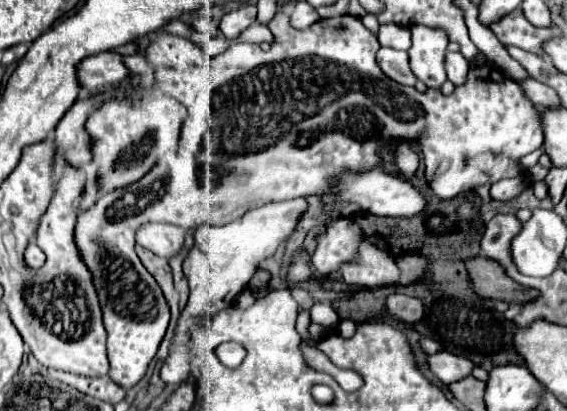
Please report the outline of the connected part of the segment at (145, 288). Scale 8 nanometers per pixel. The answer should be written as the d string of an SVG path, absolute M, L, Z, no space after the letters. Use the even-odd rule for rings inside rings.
M275 16L269 24L269 30L273 34L273 42L269 50L261 50L259 44L235 44L231 46L225 54L217 56L217 58L207 58L205 52L201 48L195 48L189 40L173 36L173 34L165 34L161 32L159 38L155 42L149 44L147 48L147 60L151 62L153 70L155 70L155 80L157 86L173 96L175 100L179 100L185 108L187 108L187 116L205 116L205 134L199 134L199 130L191 128L191 134L185 138L183 132L183 162L185 162L185 170L151 170L145 178L141 178L139 182L127 186L127 188L119 188L107 194L101 194L101 198L97 198L97 202L87 208L81 210L77 216L77 228L75 228L75 240L77 240L77 250L81 252L81 260L85 260L85 266L89 268L91 276L93 276L93 284L97 288L97 296L99 296L99 304L101 304L101 312L103 312L103 324L107 330L107 356L109 356L109 378L123 386L125 390L129 390L131 386L135 386L147 372L149 362L153 360L153 356L157 354L157 348L161 344L161 338L165 336L167 324L169 324L169 304L163 298L163 292L159 288L159 284L153 280L153 276L145 270L145 266L141 264L141 260L135 254L135 232L141 224L147 222L165 222L165 224L173 224L173 226L181 226L181 228L199 228L203 224L227 224L239 216L243 216L245 212L267 204L267 202L279 202L279 200L291 200L291 198L299 198L299 196L335 196L337 194L337 184L339 184L339 176L343 172L365 172L365 170L373 170L379 166L379 152L387 150L399 142L407 142L407 140L415 140L421 146L421 160L425 164L425 178L429 182L429 186L433 188L435 194L439 194L441 198L455 198L461 192L473 190L477 186L483 184L493 184L501 178L513 178L513 176L521 176L523 170L519 168L519 160L533 152L535 148L543 146L543 124L541 124L541 112L535 108L535 104L525 96L525 92L521 90L521 86L509 78L505 72L501 72L499 68L495 68L493 64L479 64L479 66L471 66L469 70L469 80L463 86L457 86L455 92L451 96L443 96L439 90L427 90L425 94L417 92L415 88L407 88L401 86L393 80L389 80L381 68L375 62L375 54L381 48L377 34L373 34L371 30L367 30L363 26L363 22L355 16L335 16L335 18L325 18L315 22L311 28L307 30L295 30L289 24L289 16Z

